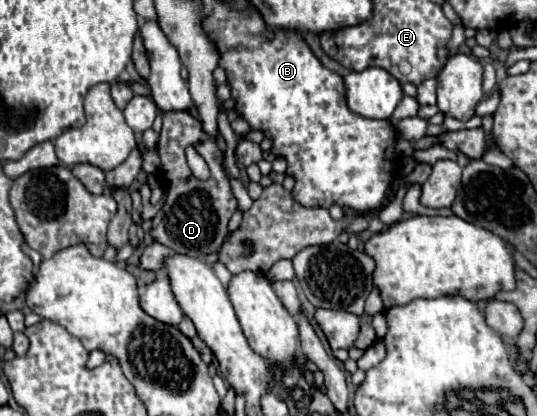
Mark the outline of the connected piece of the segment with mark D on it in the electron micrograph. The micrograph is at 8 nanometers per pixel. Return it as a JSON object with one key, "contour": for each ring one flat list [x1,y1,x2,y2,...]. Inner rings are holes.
{"contour":[[166,112,158,154,162,160,162,176,164,180,168,180,168,198,162,210,152,220,152,238,178,254,206,260,208,254,218,252,218,248,222,246,228,234,228,220,238,208,238,202,230,188,230,180,226,178,222,168,224,152,218,148,216,138,202,130,202,122,198,118,190,116,188,112],[188,144,194,144,200,156,210,166,210,178,206,182,194,178,186,164,184,148]]}

